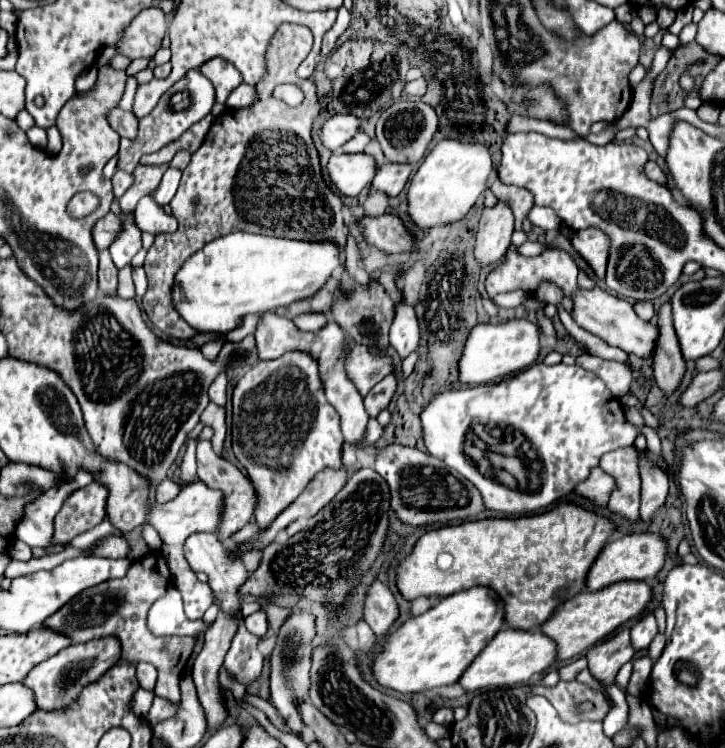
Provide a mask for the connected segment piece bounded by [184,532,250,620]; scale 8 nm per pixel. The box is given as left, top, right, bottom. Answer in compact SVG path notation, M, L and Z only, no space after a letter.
M192 534L186 538L184 544L184 556L188 560L188 564L192 566L192 570L202 570L208 576L208 586L214 590L216 598L222 604L222 612L230 612L230 616L238 616L238 620L242 620L242 612L240 612L240 604L242 600L238 598L238 588L248 580L248 570L244 568L242 558L238 556L238 552L232 552L230 546L226 546L222 540L216 538L216 534Z

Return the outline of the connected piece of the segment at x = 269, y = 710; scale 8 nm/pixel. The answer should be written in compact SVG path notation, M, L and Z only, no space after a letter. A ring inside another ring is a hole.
M244 696L252 706L256 706L256 708L260 708L262 712L266 712L268 714L268 718L280 728L280 730L284 730L284 732L290 732L288 728L286 728L286 724L284 724L284 720L278 716L278 712L276 712L276 708L270 704L270 702L266 702L266 700L262 700L262 698L256 698L256 696Z

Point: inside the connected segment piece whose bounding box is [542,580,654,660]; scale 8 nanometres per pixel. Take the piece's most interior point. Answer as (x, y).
(589, 617)

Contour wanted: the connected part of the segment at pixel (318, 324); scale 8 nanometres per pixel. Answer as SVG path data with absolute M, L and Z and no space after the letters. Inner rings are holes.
M304 314L304 316L294 318L294 324L302 332L312 332L314 334L314 332L322 330L328 324L328 316L324 316L324 314Z

